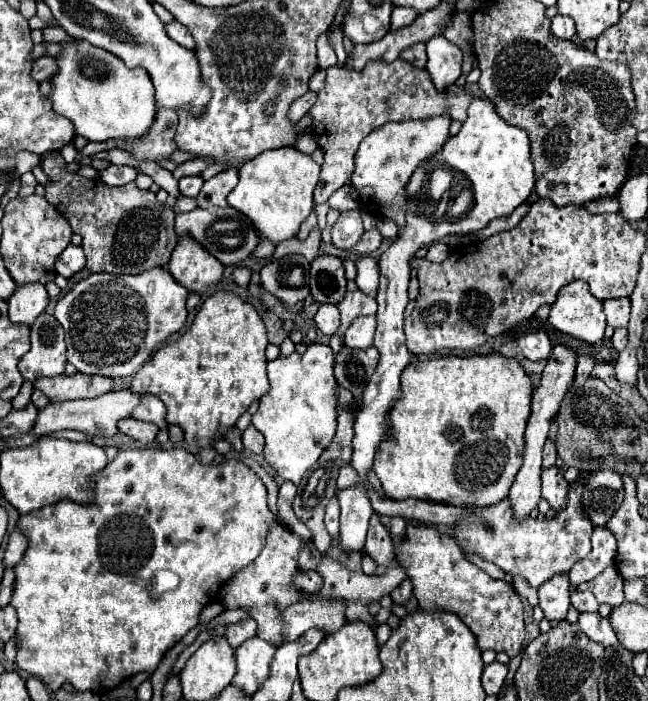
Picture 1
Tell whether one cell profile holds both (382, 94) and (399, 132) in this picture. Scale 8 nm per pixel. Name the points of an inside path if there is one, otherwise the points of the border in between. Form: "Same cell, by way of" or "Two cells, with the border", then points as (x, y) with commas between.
Two cells, with the border (355, 164), (355, 156), (360, 143), (370, 133), (376, 131), (378, 127), (386, 125), (386, 123), (426, 120), (441, 116), (448, 116), (451, 120)

